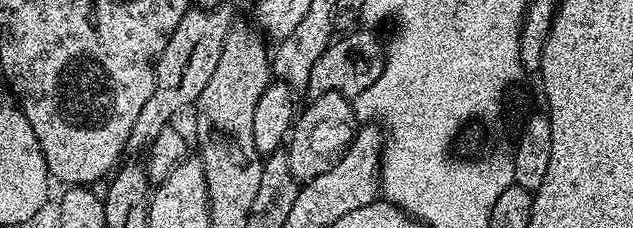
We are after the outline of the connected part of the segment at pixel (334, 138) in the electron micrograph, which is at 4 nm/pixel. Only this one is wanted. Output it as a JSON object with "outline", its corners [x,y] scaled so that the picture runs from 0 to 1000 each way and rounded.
{"outline":[[[518,399],[499,421],[493,447],[494,456],[477,504],[474,491],[468,509],[463,570],[453,614],[457,719],[463,746],[463,781],[471,794],[496,785],[504,776],[504,759],[515,750],[523,728],[523,697],[518,697],[518,680],[537,684],[556,627],[567,553],[556,447],[536,404]]]}

